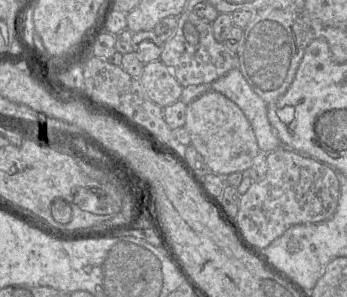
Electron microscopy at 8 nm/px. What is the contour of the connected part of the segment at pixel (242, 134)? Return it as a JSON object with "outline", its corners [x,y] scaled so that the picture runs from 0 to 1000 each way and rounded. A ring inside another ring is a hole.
{"outline":[[[605,303],[539,354],[530,428],[550,461],[550,485],[608,576],[640,596],[718,572],[732,532],[752,512],[729,431],[697,370],[620,303]]]}

